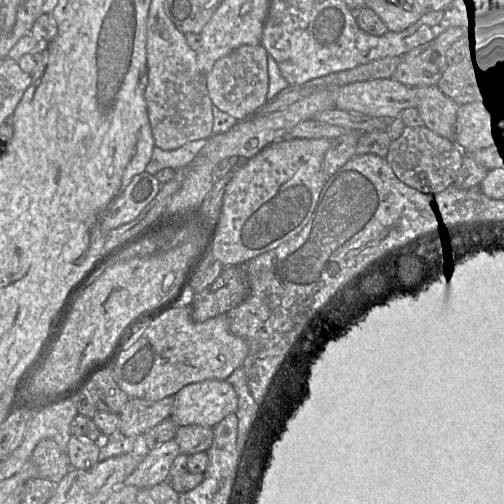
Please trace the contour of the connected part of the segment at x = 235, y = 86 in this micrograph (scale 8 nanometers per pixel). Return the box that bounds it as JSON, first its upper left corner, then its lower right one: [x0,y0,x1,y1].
[205,45,268,120]

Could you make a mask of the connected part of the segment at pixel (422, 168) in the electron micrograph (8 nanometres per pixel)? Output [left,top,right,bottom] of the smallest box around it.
[386,125,464,194]

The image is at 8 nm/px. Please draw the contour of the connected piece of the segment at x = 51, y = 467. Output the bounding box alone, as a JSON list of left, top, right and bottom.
[32,439,72,484]

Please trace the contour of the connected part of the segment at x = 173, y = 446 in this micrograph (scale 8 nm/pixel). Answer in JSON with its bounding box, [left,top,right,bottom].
[125,439,179,489]

